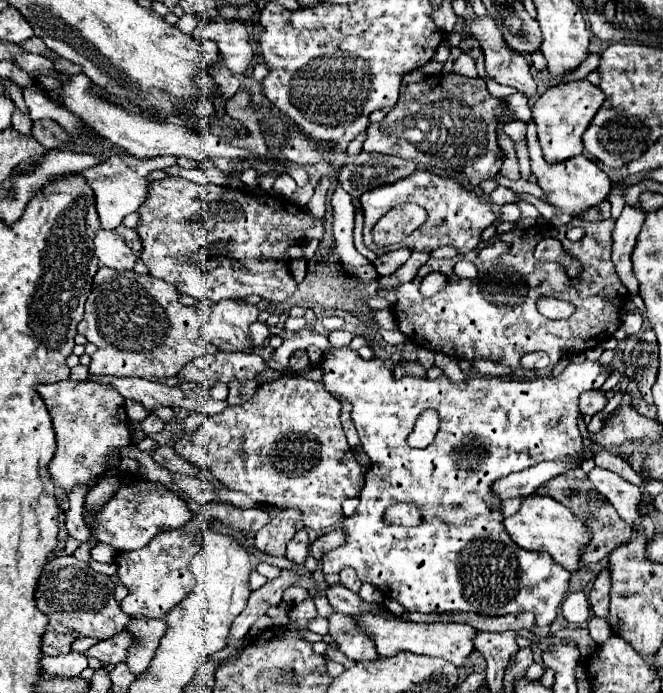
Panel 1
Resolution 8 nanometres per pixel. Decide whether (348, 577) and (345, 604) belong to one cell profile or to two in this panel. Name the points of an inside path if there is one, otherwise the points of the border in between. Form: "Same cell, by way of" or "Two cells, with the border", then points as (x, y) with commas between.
Two cells, with the border (342, 584), (342, 586), (345, 586), (346, 588), (348, 588), (348, 590), (352, 590), (352, 592), (358, 593)

